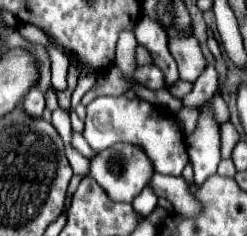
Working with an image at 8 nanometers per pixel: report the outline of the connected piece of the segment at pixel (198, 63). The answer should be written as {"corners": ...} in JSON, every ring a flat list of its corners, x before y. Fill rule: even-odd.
{"corners":[[191,37,191,41,171,39,169,41,169,51,171,51,173,59,177,61,181,81,193,83,203,73,203,69,207,67,207,61,205,61,195,37]]}

